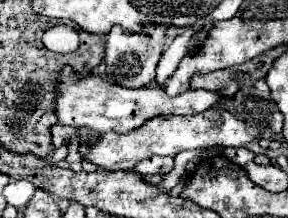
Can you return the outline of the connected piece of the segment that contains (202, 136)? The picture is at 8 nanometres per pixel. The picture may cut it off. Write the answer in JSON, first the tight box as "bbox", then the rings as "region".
{"bbox":[79,107,257,171],"region":[[[211,107],[199,115],[169,115],[169,117],[153,117],[141,129],[133,129],[125,135],[105,133],[95,143],[79,145],[79,153],[83,159],[99,165],[105,171],[131,171],[139,161],[153,155],[177,155],[183,149],[209,149],[215,145],[221,147],[245,147],[257,137],[257,129],[247,127],[243,121],[235,119],[223,107]]]}

